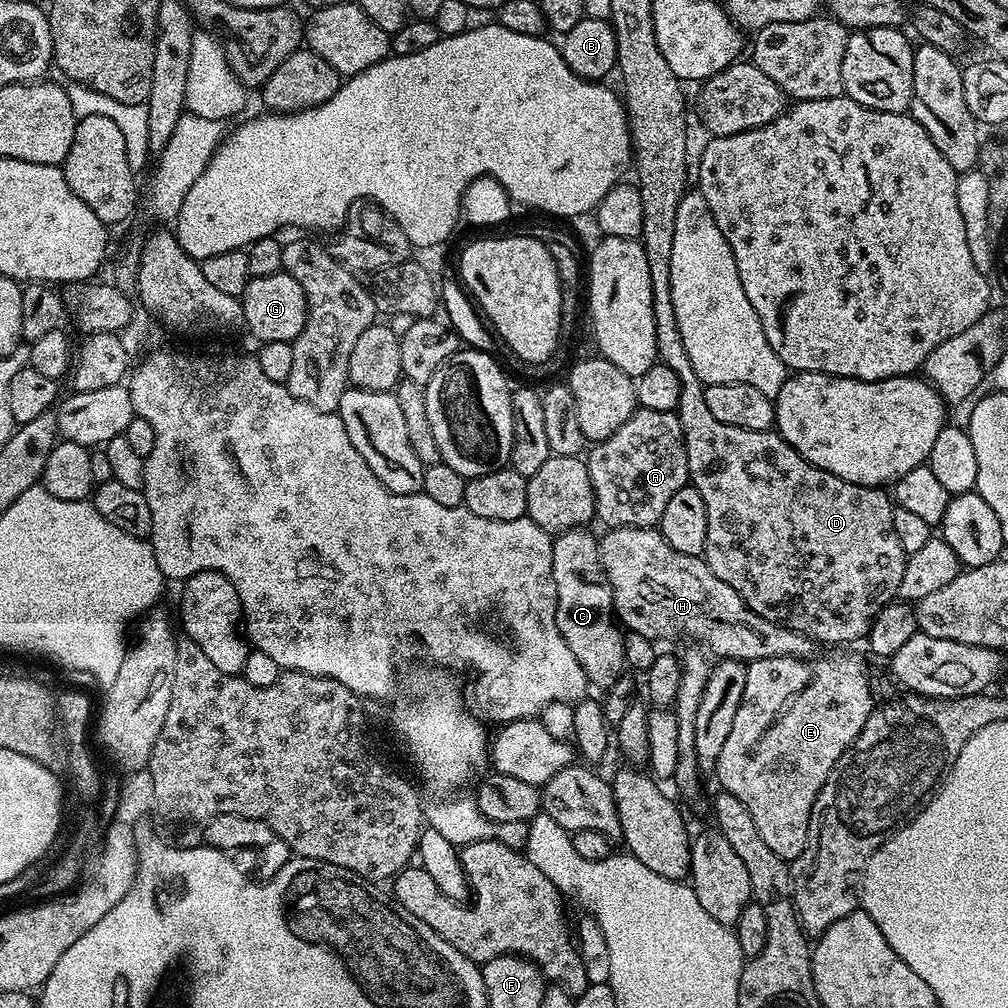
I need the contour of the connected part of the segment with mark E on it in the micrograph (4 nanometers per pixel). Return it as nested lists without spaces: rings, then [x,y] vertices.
[[[848,650],[841,652],[844,652],[841,656],[821,655],[809,660],[783,656],[751,661],[747,665],[746,693],[773,696],[780,712],[773,716],[768,712],[756,712],[760,708],[759,702],[745,698],[738,714],[734,714],[734,726],[730,726],[730,734],[722,745],[722,754],[718,754],[714,776],[720,779],[719,787],[734,794],[734,798],[738,798],[738,802],[750,810],[750,818],[754,818],[754,826],[758,826],[758,834],[762,834],[766,846],[789,862],[796,860],[798,854],[806,850],[814,802],[830,770],[834,770],[840,755],[854,742],[854,738],[858,738],[874,707],[872,684],[868,681],[868,668],[863,658],[851,656]]]

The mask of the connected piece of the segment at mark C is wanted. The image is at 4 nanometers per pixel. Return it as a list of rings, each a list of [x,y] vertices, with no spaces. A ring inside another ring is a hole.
[[[584,528],[559,533],[552,542],[556,625],[593,689],[607,690],[625,671],[624,638],[612,607],[612,587],[604,579],[597,537]]]

